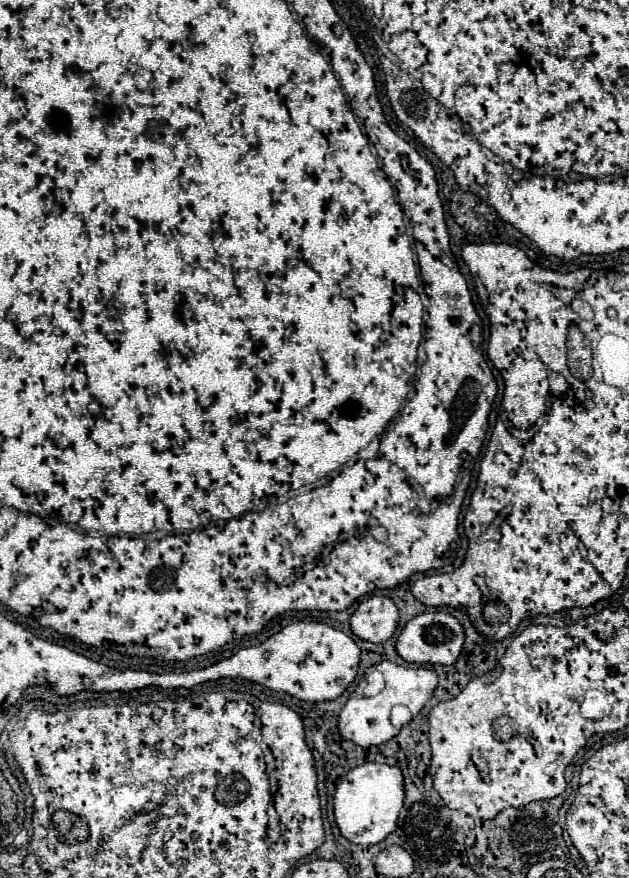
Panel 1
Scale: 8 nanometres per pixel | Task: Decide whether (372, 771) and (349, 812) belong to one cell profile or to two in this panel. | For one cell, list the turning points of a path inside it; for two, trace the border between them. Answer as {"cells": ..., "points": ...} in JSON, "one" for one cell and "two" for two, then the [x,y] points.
{"cells":"one","points":[[368,794]]}

